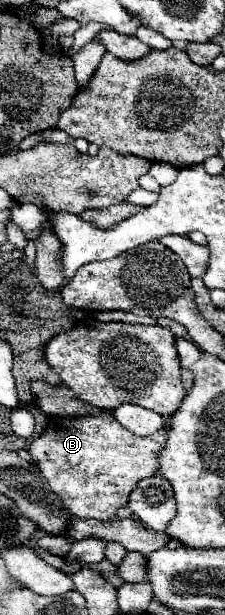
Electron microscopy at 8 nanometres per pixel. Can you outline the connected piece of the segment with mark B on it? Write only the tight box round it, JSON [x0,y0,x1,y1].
[28,412,166,522]

